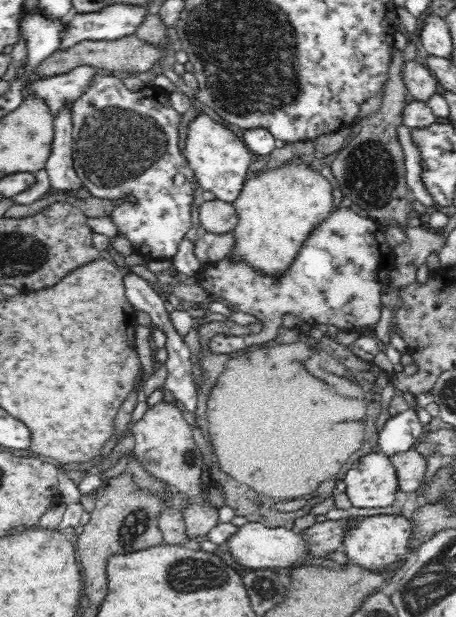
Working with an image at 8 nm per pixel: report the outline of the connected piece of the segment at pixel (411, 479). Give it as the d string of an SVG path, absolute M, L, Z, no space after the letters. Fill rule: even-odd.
M414 448L390 457L396 469L399 490L413 492L420 488L427 469L427 459Z

